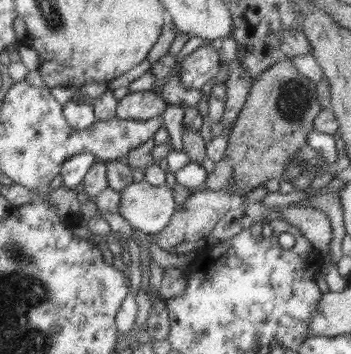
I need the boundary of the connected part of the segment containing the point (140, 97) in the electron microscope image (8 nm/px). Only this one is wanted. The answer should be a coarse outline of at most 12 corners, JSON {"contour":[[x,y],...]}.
{"contour":[[132,92],[118,100],[116,118],[150,120],[168,107],[159,93]]}

